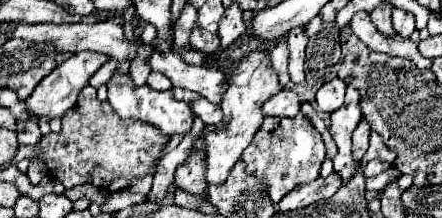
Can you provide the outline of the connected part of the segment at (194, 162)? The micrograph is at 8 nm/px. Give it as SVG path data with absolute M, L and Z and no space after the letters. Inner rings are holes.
M202 137L194 141L194 149L188 157L188 161L178 167L176 171L176 187L182 187L186 191L196 193L198 197L206 197L206 185L204 185L204 153L202 153Z

